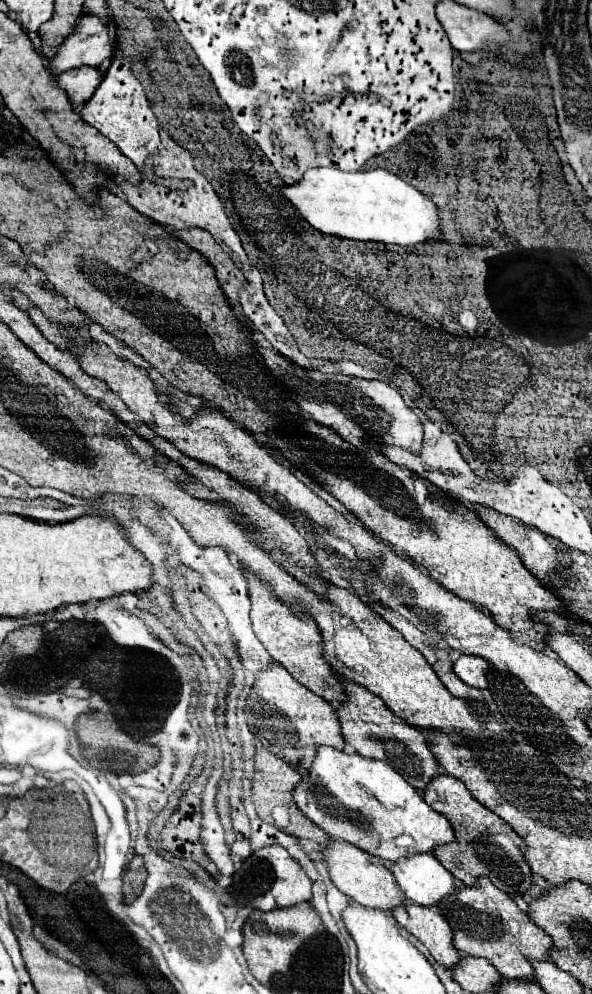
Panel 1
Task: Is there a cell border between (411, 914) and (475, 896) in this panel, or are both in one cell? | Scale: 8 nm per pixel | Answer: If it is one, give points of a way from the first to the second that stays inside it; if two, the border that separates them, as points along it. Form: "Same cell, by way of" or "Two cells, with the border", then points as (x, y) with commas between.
Two cells, with the border (436, 907), (454, 930), (454, 947), (463, 956)

